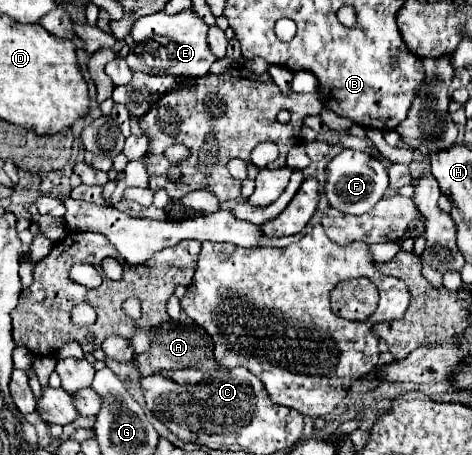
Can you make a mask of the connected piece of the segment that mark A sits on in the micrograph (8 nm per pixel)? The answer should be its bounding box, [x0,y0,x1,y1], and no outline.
[134,322,216,376]

